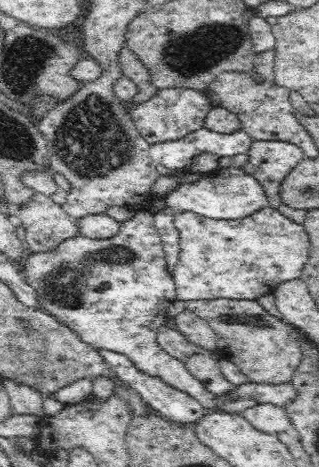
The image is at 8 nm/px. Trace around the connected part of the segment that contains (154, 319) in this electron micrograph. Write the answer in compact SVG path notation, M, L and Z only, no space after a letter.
M149 211L137 213L133 218L119 222L108 214L89 214L77 219L81 235L67 238L52 251L33 253L27 257L24 277L38 292L44 310L67 325L79 338L94 348L103 348L126 354L134 365L149 375L157 375L171 386L190 394L205 410L216 406L215 397L205 385L185 368L184 361L173 358L155 341L157 328L169 317L167 309L175 300L176 286L166 267L162 241Z

